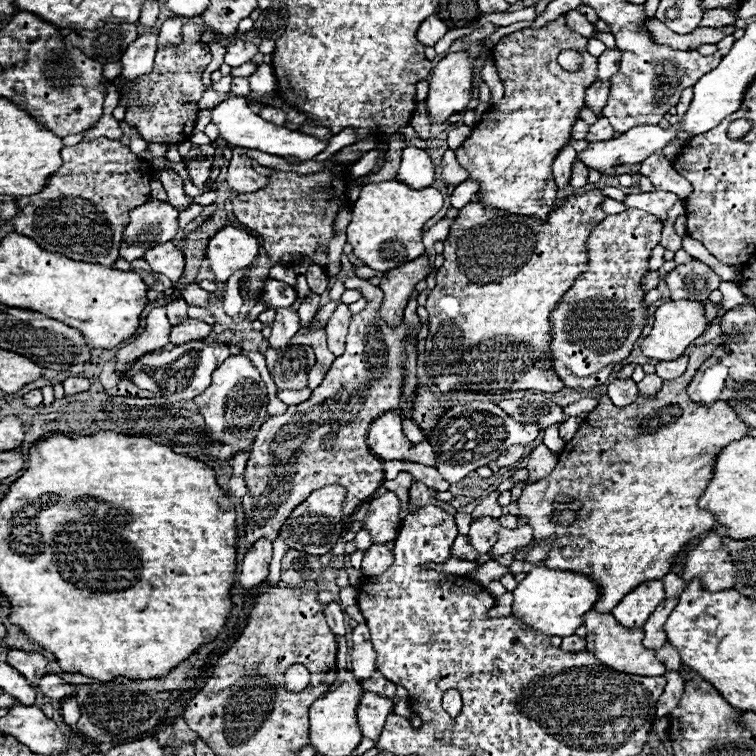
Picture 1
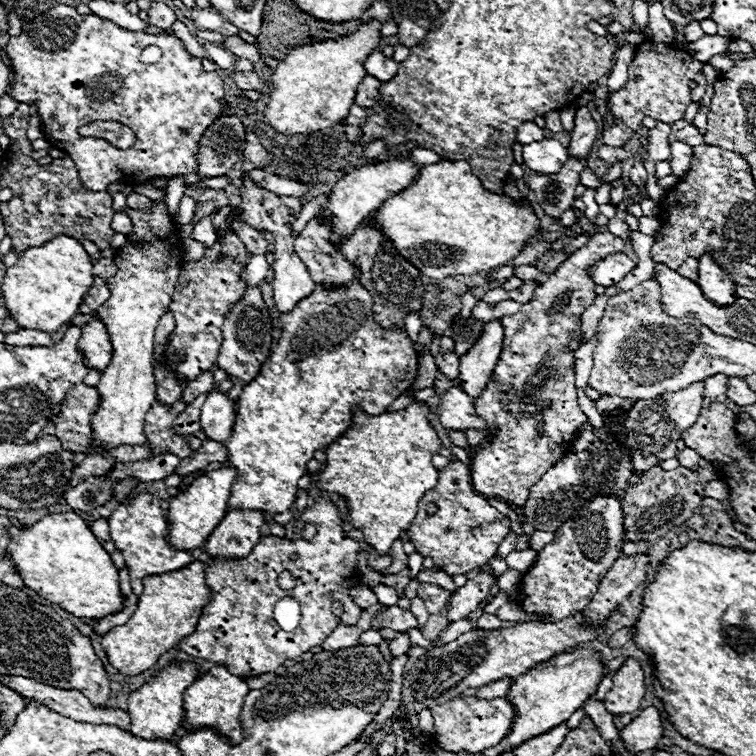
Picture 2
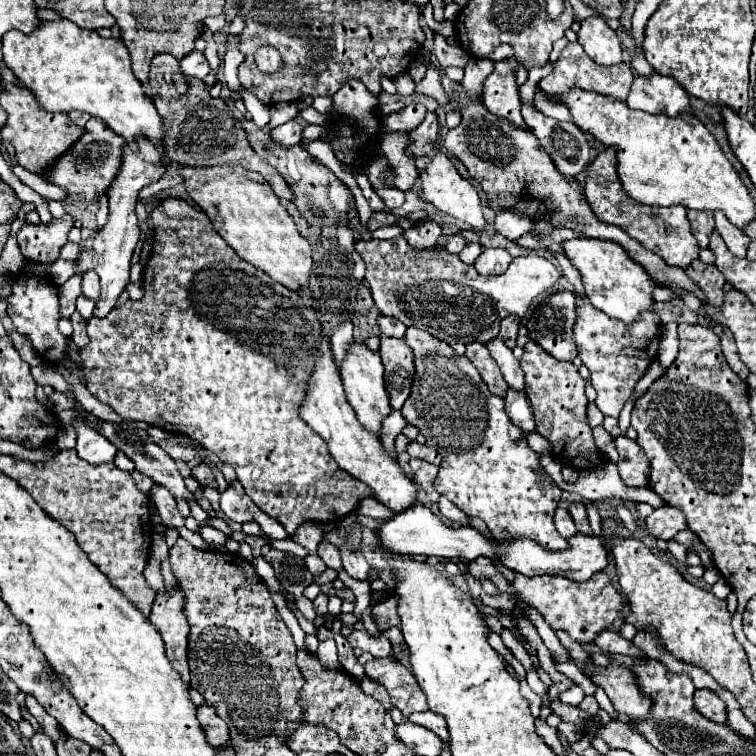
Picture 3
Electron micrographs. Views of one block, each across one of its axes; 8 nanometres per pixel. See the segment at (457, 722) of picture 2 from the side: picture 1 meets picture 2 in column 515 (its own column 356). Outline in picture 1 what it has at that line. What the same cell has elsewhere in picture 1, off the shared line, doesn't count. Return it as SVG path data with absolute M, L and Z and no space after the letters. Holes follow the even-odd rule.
M364 692L360 698L360 704L356 708L362 738L378 740L378 736L384 728L386 716L392 712L392 708L394 708L394 700L386 700L382 696L374 696L372 692Z

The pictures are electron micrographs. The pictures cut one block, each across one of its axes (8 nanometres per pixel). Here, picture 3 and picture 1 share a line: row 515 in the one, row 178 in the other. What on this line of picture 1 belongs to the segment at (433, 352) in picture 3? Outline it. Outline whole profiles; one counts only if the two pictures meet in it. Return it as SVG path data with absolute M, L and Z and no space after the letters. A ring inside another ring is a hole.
M558 18L538 30L524 28L512 32L494 46L492 60L504 84L504 98L484 112L472 134L462 142L462 146L456 148L458 164L468 172L468 180L476 180L480 184L478 202L484 208L496 208L516 216L532 216L546 220L550 208L556 206L558 186L552 176L552 162L558 154L558 148L562 148L562 144L570 140L570 128L578 118L578 110L584 108L584 90L594 84L594 72L598 64L596 58L586 52L586 44L588 40L584 36L568 30L564 26L564 18ZM562 50L576 50L582 56L580 70L568 72L556 62Z

